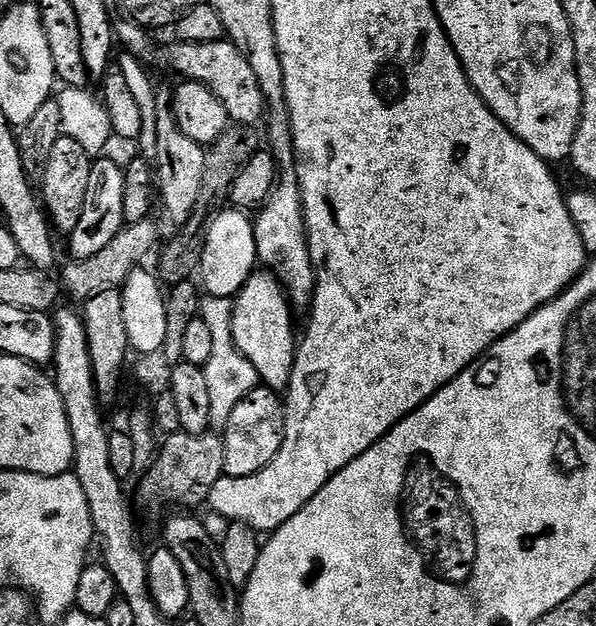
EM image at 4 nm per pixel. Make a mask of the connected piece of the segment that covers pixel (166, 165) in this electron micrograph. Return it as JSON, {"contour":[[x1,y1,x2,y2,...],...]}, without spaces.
{"contour":[[162,106,158,109,156,122,158,134,158,159,156,161,156,182,160,191,160,200,166,203,166,212,175,226,187,224,190,215,200,202,202,183,204,182,204,158,206,148,192,142,188,134,180,128,174,117,173,107]]}

